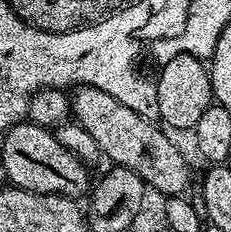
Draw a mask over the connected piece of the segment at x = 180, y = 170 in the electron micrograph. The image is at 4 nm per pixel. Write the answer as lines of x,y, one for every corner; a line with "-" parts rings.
90,85
72,90
71,117
91,134
91,139
95,139
102,158
110,157
113,165
135,171
135,175
143,178
150,190
158,189
165,193
166,198
186,192
185,188
189,185
189,161
160,124
131,111
131,107
127,107
127,103
119,103
115,95
107,95
107,91
99,91
99,87

